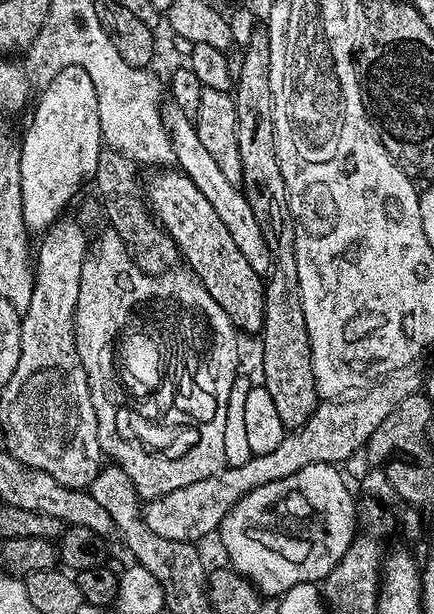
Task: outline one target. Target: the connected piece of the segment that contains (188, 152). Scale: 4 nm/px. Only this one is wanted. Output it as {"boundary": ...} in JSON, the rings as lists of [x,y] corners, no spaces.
{"boundary":[[[170,105],[165,108],[164,118],[166,132],[172,141],[174,163],[177,170],[181,171],[183,175],[187,175],[192,181],[192,185],[196,185],[196,189],[200,189],[200,193],[204,193],[204,197],[208,197],[212,209],[216,209],[216,214],[228,228],[228,233],[232,236],[236,249],[240,249],[240,253],[246,258],[248,265],[252,265],[252,269],[256,269],[258,275],[269,276],[268,245],[264,241],[264,233],[260,233],[260,225],[256,222],[256,216],[252,214],[252,205],[248,205],[246,194],[242,192],[241,186],[235,180],[224,177],[224,173],[220,173],[220,165],[216,165],[212,153],[208,153],[208,149],[204,149],[203,143],[200,142],[191,116],[185,115],[179,107]]]}

